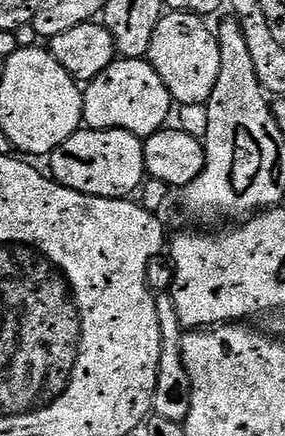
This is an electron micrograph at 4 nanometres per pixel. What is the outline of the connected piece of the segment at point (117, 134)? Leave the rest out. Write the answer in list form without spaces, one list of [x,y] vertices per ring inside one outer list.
[[[82,127],[66,143],[48,154],[47,172],[52,180],[70,191],[91,197],[119,197],[128,199],[146,177],[144,141],[130,131],[121,129],[90,129]]]

